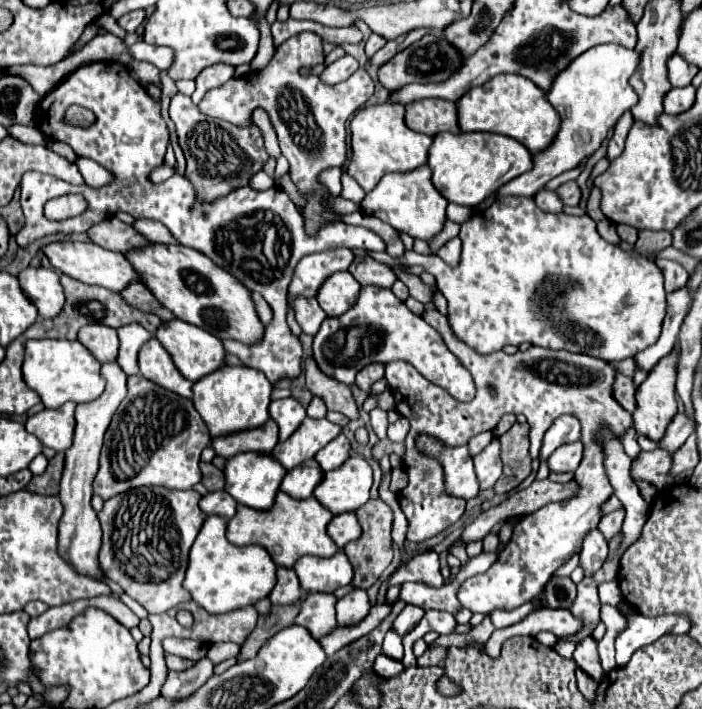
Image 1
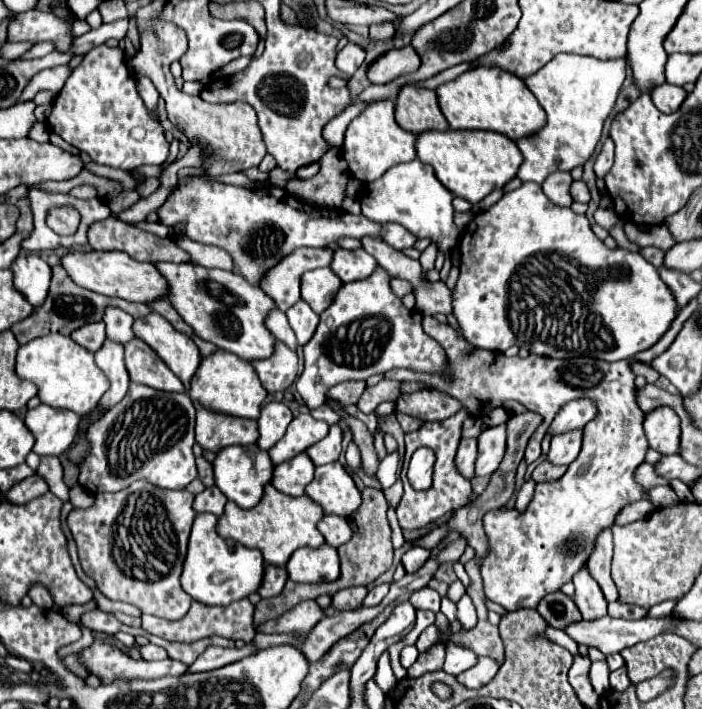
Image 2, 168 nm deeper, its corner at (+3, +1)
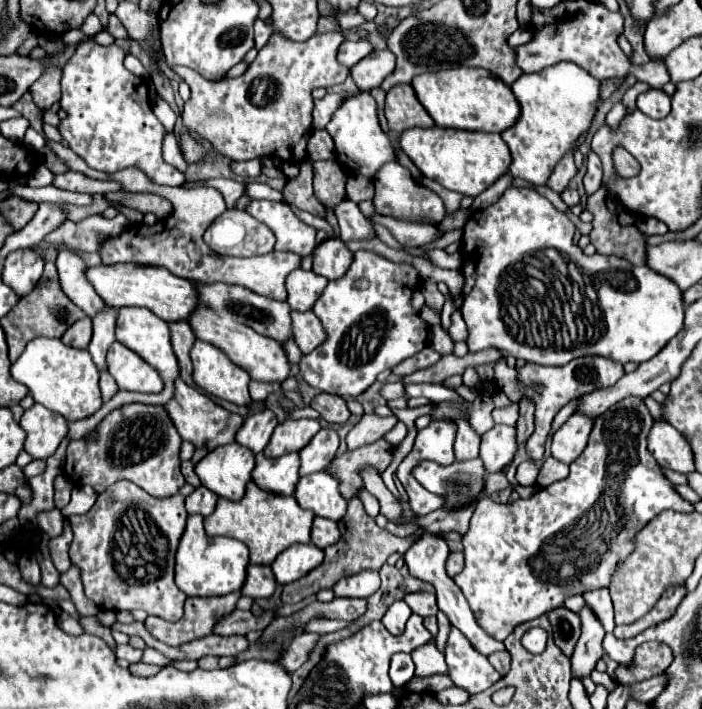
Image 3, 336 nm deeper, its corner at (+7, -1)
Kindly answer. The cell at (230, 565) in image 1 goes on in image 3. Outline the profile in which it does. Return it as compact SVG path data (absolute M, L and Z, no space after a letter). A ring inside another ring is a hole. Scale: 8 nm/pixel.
M189 515L177 549L175 583L187 597L221 597L241 591L247 579L249 549L231 537L207 537L201 515Z

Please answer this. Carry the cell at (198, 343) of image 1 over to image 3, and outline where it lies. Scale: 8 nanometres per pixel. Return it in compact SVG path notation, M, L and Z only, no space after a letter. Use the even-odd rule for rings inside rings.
M123 307L123 309L119 309L119 315L117 315L117 341L127 345L129 349L133 349L135 353L139 353L149 365L153 365L159 371L159 375L165 381L165 389L157 395L143 395L143 403L157 403L157 405L169 403L171 395L175 395L175 379L179 379L179 361L171 349L167 323L163 323L163 319L159 319L155 313L151 313L147 309Z

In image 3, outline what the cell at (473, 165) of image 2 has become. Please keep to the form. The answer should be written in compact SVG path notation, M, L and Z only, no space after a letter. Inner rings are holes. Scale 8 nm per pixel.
M415 127L403 131L403 135L399 137L399 145L425 177L441 183L449 191L457 191L469 197L481 195L489 185L493 185L499 177L503 177L511 165L509 147L505 145L499 133Z

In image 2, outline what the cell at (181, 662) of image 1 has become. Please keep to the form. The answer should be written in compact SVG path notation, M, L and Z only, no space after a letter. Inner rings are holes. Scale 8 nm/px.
M153 643L143 645L139 651L141 651L141 657L143 657L145 661L155 661L155 659L163 659L163 657L167 657L167 653L165 653L163 649L159 649L157 645L153 645Z

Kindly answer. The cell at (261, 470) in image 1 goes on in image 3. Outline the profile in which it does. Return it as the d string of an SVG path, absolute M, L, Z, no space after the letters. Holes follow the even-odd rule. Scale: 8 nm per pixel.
M231 443L231 445L223 445L211 453L207 453L195 467L195 473L199 475L201 483L205 487L209 487L213 493L217 493L219 497L225 497L229 501L239 501L245 495L245 487L251 481L251 471L255 469L255 455L251 453L251 449L239 445L239 443Z

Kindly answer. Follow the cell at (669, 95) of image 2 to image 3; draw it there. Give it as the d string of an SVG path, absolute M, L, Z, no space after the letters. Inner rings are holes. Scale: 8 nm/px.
M649 89L637 97L637 109L653 119L663 119L671 111L671 97L663 89Z

